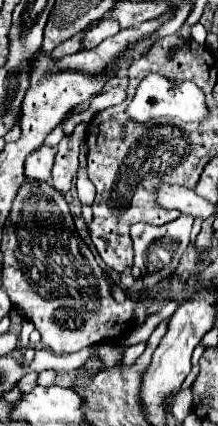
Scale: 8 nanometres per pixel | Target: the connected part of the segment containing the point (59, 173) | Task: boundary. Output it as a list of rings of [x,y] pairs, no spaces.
[[[80,123],[70,137],[66,137],[66,139],[62,139],[58,143],[58,153],[56,153],[56,161],[54,161],[54,167],[52,167],[50,183],[62,195],[66,195],[70,191],[72,179],[76,175],[76,169],[78,169],[78,147],[84,141],[86,127],[88,127],[86,123]]]

